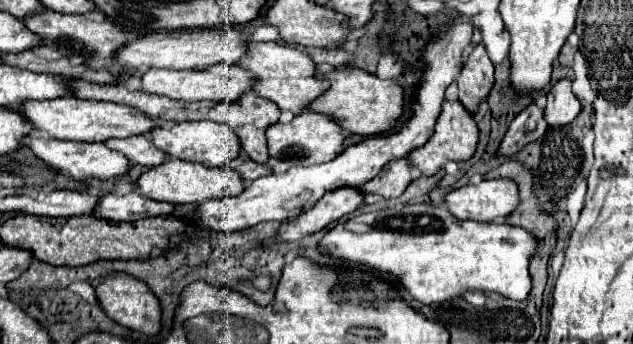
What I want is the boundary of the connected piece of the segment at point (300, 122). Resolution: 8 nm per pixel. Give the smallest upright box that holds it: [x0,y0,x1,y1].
[266,111,346,165]

